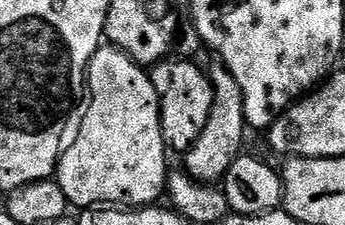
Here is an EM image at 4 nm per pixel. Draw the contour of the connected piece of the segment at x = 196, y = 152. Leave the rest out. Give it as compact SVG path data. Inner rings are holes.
M214 62L208 68L208 75L212 86L212 114L208 114L208 122L204 125L204 130L200 130L200 138L196 138L196 142L192 142L192 146L184 153L184 170L193 180L217 185L225 181L232 162L236 162L236 158L243 155L242 143L246 140L248 125L244 94L236 83L236 78L232 78L232 74L220 62Z

